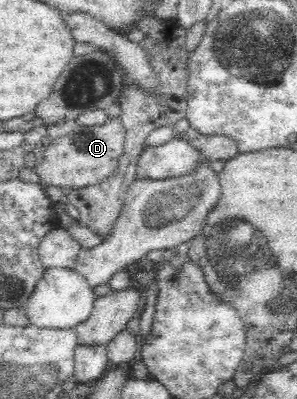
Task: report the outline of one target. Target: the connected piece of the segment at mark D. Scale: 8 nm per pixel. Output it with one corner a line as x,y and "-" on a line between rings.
109,117
101,125
77,125
70,134
52,141
48,147
38,151
35,171
44,188
46,186
69,186
80,189
100,184
118,166
126,140
126,129
119,117

